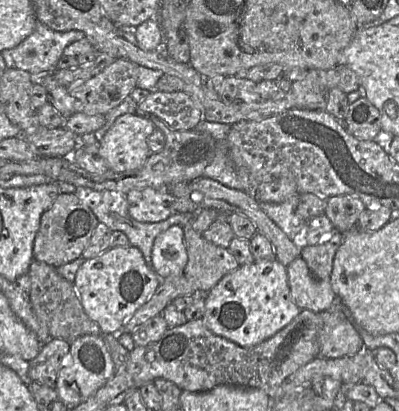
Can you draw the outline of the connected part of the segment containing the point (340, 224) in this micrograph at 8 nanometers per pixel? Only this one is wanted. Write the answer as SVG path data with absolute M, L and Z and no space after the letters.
M339 195L327 198L325 214L334 229L344 234L356 227L357 221L365 209L365 205L359 198L351 195Z

